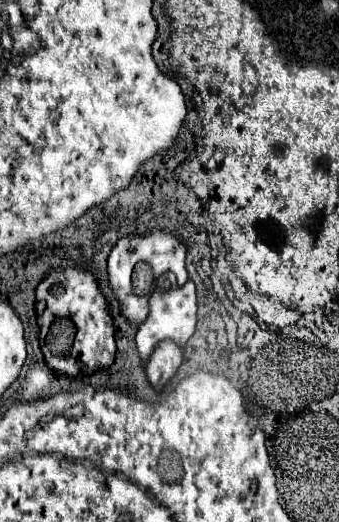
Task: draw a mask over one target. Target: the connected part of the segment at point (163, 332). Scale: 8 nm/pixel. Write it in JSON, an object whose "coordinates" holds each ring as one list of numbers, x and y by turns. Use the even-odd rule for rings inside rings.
{"coordinates":[[187,281,183,287,171,287,165,293,153,293,149,297,149,315,145,323,139,325,135,335,135,345,141,361,147,363,157,343,165,339,171,339,177,347,183,349,195,331,195,315,197,315,197,297,195,297,195,285,191,281]]}

